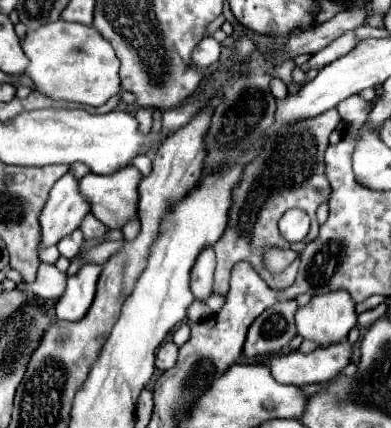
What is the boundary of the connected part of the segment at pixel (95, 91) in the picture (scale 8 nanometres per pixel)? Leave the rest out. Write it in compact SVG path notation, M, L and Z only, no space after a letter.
M65 20L49 22L33 32L27 32L25 38L21 40L23 52L29 58L29 66L25 68L25 76L33 80L33 86L37 92L53 98L53 100L69 100L77 104L87 104L87 106L103 106L113 94L121 90L119 86L119 60L111 48L111 44L93 28L85 24L73 24Z

